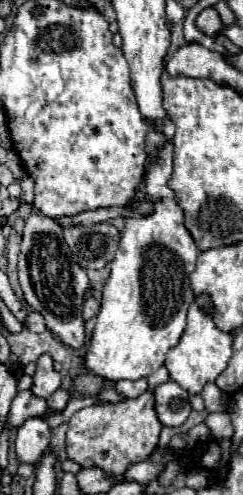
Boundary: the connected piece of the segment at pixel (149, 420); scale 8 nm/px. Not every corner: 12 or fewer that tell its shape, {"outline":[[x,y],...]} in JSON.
{"outline":[[151,390],[73,414],[67,456],[107,476],[149,460]]}

